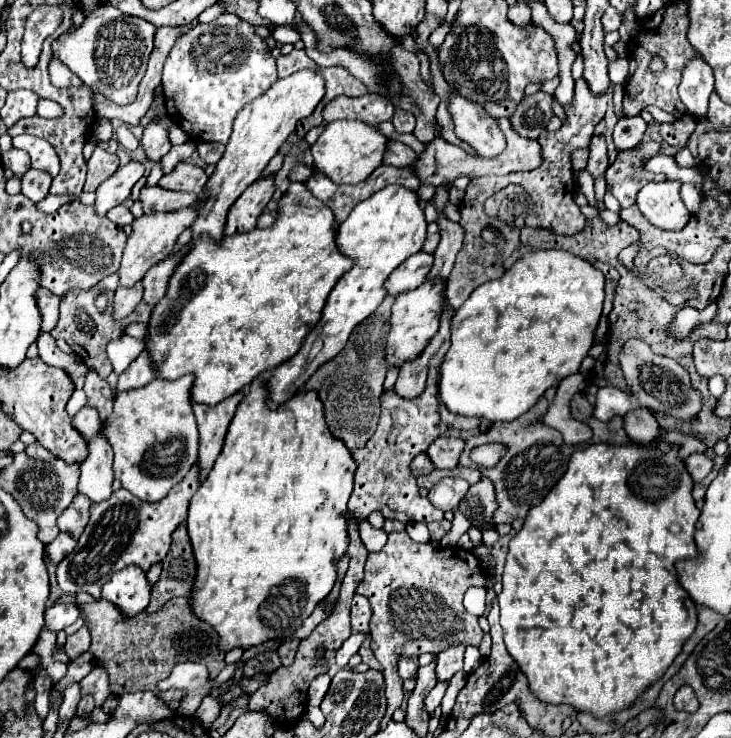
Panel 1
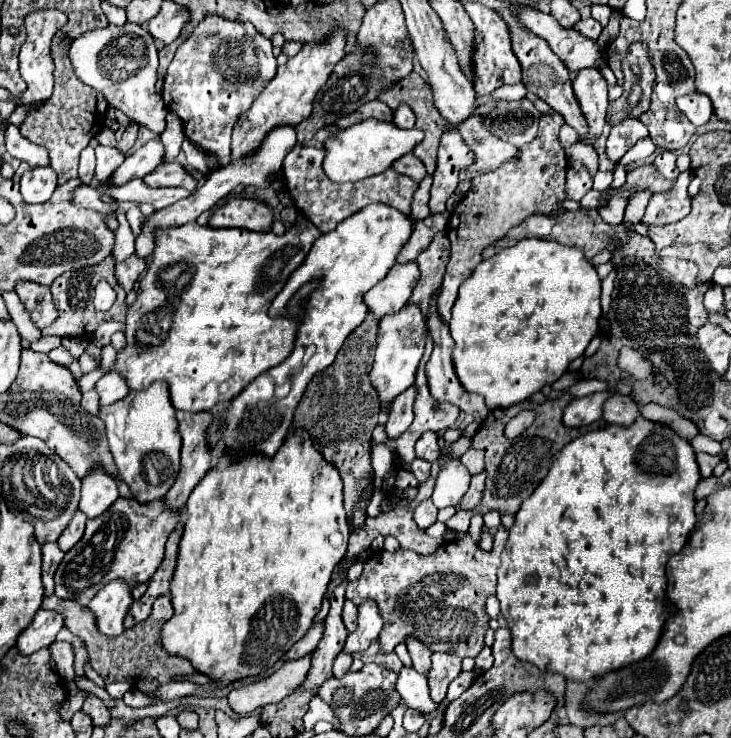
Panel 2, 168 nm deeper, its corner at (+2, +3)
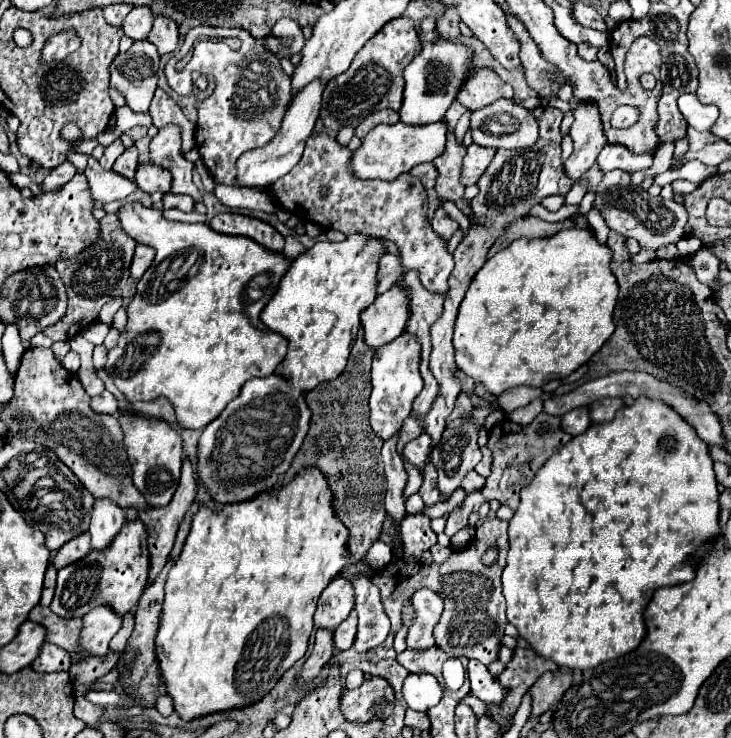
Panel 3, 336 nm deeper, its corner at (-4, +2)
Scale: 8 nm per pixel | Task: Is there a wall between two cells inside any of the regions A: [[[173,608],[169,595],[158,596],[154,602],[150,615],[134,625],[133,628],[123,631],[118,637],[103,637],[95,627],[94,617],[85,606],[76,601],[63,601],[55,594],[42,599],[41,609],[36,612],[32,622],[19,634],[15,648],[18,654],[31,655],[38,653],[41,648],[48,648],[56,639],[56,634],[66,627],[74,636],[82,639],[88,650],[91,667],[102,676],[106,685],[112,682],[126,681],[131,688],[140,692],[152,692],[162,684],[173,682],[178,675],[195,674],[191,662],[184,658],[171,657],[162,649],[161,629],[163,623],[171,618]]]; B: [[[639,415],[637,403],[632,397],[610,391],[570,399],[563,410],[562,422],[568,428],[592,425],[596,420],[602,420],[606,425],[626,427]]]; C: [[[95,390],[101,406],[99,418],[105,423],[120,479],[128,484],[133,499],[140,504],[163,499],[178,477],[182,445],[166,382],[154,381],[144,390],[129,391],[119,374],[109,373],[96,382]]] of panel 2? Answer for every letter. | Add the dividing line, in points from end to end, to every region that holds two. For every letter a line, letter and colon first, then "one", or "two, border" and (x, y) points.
A: two, border (41, 609), (54, 610), (62, 617), (63, 625)
B: two, border (609, 392), (602, 403), (601, 419)
C: two, border (129, 391), (112, 404), (101, 407)

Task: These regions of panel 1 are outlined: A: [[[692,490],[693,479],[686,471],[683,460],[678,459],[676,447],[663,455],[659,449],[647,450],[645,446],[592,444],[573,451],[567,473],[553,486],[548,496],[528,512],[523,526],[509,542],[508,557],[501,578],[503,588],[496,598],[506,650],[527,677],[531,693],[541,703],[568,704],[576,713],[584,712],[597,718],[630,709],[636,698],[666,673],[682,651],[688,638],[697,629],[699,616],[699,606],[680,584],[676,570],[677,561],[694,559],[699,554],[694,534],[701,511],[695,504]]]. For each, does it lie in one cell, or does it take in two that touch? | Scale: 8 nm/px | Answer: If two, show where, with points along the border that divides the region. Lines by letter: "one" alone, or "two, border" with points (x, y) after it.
A: one

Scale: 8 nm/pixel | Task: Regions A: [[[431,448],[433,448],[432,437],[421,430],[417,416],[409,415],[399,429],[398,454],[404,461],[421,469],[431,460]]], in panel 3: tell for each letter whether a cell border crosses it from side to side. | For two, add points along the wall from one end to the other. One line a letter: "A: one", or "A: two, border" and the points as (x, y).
A: two, border (422, 431), (404, 446), (402, 456)

